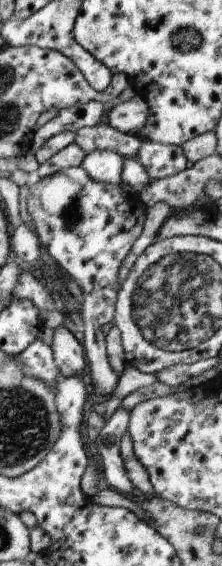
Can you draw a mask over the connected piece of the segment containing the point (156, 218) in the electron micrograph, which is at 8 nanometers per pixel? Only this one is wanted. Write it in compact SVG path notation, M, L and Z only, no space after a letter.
M163 202L149 203L149 207L145 211L142 231L139 233L130 252L123 258L121 266L119 266L119 272L117 272L117 282L119 282L119 286L121 286L121 282L127 278L127 274L129 274L129 270L131 270L133 262L137 260L137 256L153 241L157 240L155 238L157 230L159 230L161 224L165 222L165 218L167 218L170 212L169 206L163 204Z

